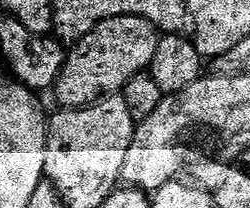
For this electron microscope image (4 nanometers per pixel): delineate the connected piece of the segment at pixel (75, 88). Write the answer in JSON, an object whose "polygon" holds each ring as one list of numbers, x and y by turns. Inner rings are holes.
{"polygon":[[111,17,98,23,81,41,67,50,60,80,54,93,60,96,64,109,82,109,105,97,123,94,134,75,151,70,154,51,158,51,161,34,141,17]]}

